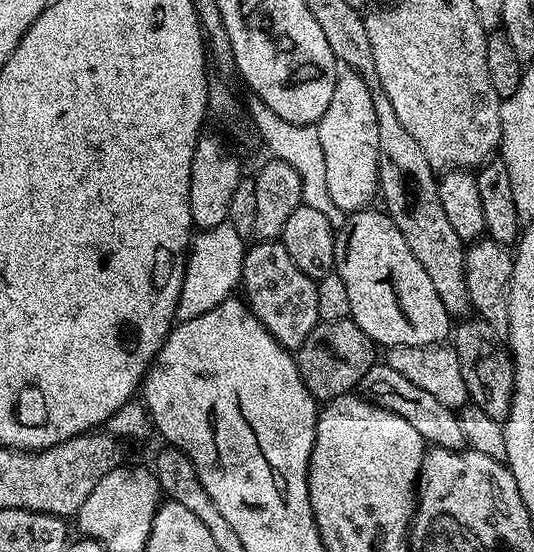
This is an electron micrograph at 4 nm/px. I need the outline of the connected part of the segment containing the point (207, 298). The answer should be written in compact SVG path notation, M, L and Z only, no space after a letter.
M227 222L218 228L205 228L197 231L190 241L188 260L184 264L182 290L178 294L176 320L189 320L214 310L241 287L240 275L244 265L245 241L236 233L234 226Z

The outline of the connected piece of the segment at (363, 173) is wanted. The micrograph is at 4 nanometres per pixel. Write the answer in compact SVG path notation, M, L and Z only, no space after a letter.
M344 70L337 75L334 94L326 114L315 125L318 142L322 142L322 155L326 158L326 182L334 201L334 206L346 214L361 212L369 207L378 196L380 187L380 155L378 154L378 114L374 114L374 103L366 82L358 73Z

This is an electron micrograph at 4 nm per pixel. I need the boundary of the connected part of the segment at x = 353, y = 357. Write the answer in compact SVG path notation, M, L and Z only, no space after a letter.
M351 318L338 322L321 320L310 332L310 338L302 342L294 359L300 368L300 377L306 390L310 390L310 394L318 402L327 402L359 389L362 374L366 374L370 366L378 363L376 352L377 345L372 343L372 339Z

